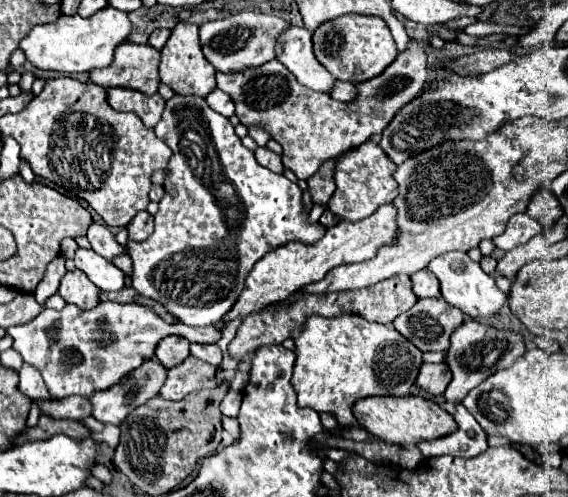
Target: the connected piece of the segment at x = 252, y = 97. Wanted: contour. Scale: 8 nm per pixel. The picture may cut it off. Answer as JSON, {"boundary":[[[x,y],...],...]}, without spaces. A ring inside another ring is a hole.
{"boundary":[[[411,40],[409,48],[401,52],[391,66],[387,66],[379,76],[357,86],[359,96],[351,104],[337,102],[331,96],[327,98],[327,94],[317,94],[299,84],[279,60],[271,60],[263,66],[247,68],[241,72],[217,72],[215,78],[217,88],[233,98],[235,114],[241,124],[267,126],[273,140],[283,146],[281,158],[285,168],[291,170],[299,180],[307,180],[319,170],[325,160],[361,146],[375,134],[381,134],[397,110],[423,90],[421,86],[425,86],[425,80],[429,78],[429,72],[425,68],[425,48],[427,44]]]}

